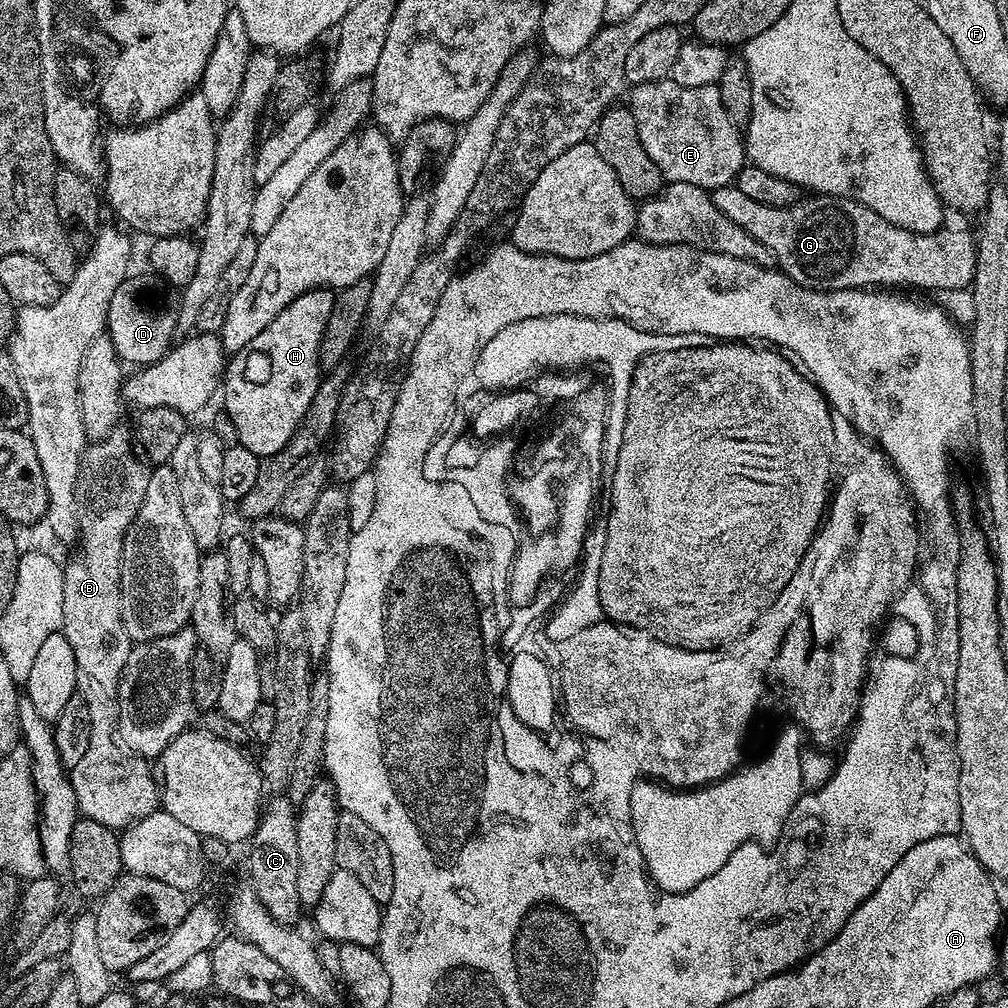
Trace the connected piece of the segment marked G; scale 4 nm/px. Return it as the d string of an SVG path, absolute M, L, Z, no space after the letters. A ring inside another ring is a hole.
M735 186L727 188L711 189L712 201L714 206L718 206L718 210L722 210L722 214L726 214L726 218L730 218L730 222L738 222L738 226L742 226L742 230L746 230L746 234L750 234L754 238L758 238L758 242L762 242L762 246L766 246L774 254L776 264L779 271L783 272L794 282L798 282L804 288L813 288L815 292L847 292L849 290L868 290L873 286L888 286L884 284L909 284L912 288L941 288L944 292L952 292L955 288L967 289L972 283L972 275L976 272L976 240L968 232L944 232L945 230L937 230L930 232L913 232L910 228L899 228L890 222L886 222L886 218L882 218L878 214L874 214L874 210L870 210L865 204L859 204L856 200L850 200L847 196L826 196L823 194L813 195L813 200L801 198L795 204L779 208L778 206L766 206L762 202L754 202L754 198L750 198L747 194L742 194L742 190L738 190Z

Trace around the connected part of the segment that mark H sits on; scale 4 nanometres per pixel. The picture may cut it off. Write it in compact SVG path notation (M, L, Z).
M315 288L290 302L258 338L246 342L242 350L238 350L227 361L222 377L222 396L224 392L224 408L228 411L228 420L236 431L235 439L243 448L256 456L267 458L278 454L286 442L299 428L310 402L314 402L314 394L322 379L320 366L320 343L326 330L326 322L330 318L330 310L334 310L336 301L333 289Z

